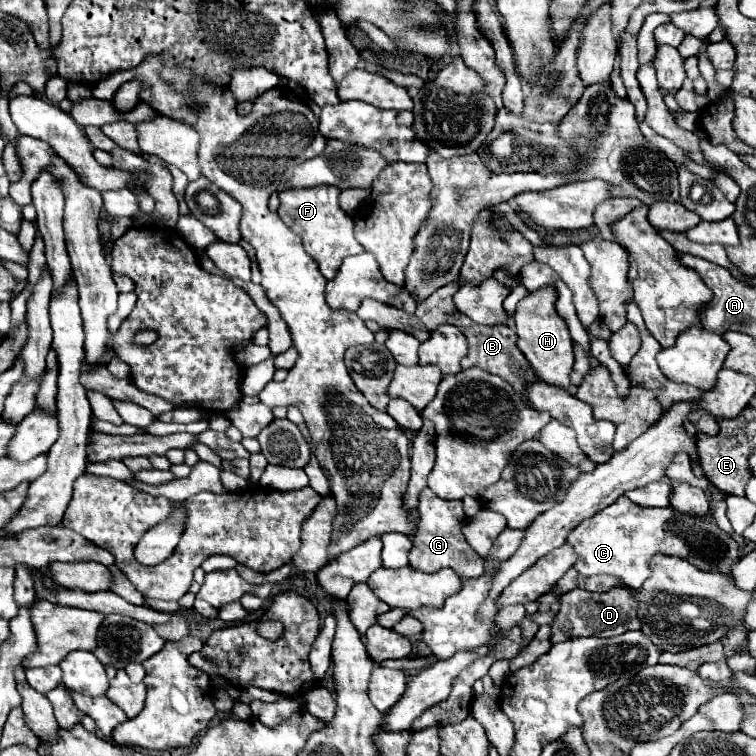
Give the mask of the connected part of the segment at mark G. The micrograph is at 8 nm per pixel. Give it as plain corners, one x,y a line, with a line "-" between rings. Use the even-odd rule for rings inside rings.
425,488
419,494
419,524
417,534
413,536
413,550
409,552
409,566
413,570
437,572
441,568
453,568
461,576
479,576
483,572
483,558
467,544
463,536
465,512
461,500
443,500
431,488

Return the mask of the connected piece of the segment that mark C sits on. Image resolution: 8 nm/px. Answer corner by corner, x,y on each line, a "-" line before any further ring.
621,496
617,502
587,518
569,532
567,542
577,552
575,570
581,576
609,574
615,576
623,586
631,590
641,590
643,582
651,574
651,558
657,554
685,558
693,566
705,572
731,574
731,566
739,562
739,544
727,532
723,532
713,518
713,508
705,518
693,518
687,514
677,514
671,506
667,508
645,508
633,504
629,498

